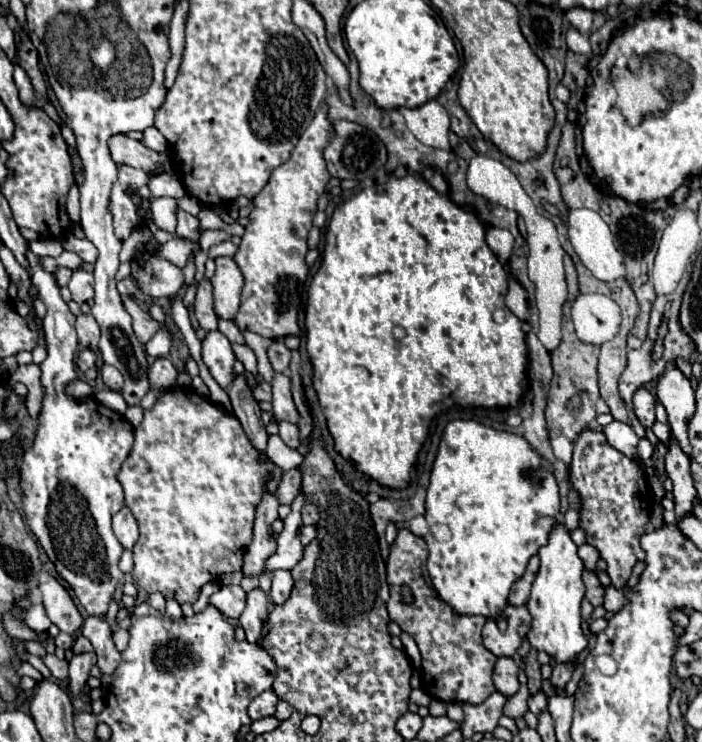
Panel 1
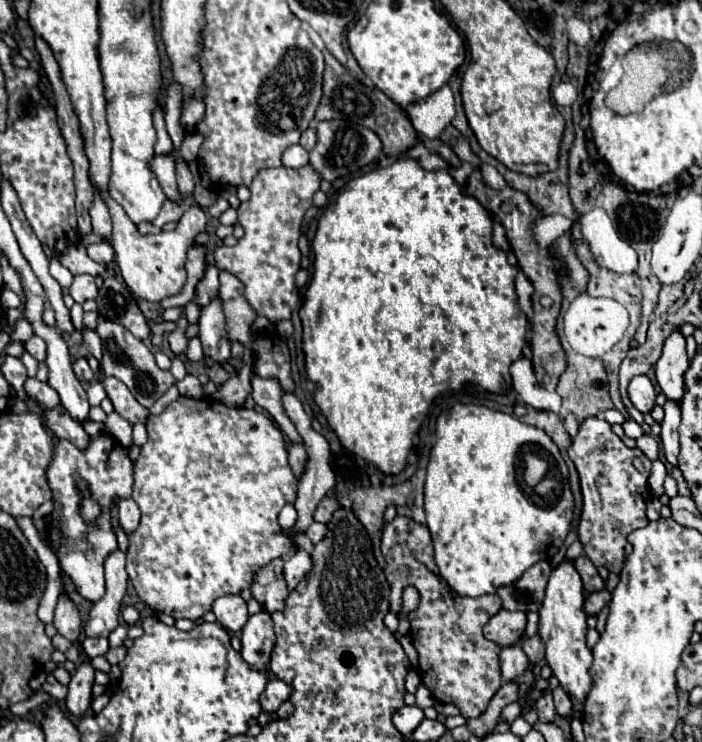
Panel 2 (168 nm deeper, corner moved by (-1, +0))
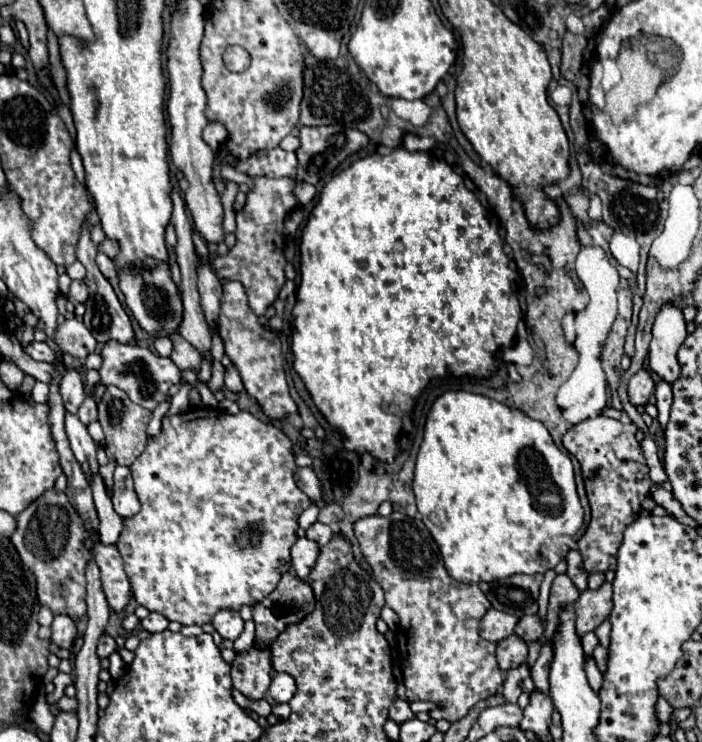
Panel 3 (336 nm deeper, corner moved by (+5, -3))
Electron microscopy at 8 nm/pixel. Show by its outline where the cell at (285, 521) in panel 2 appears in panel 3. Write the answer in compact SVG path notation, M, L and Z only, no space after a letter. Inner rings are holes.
M310 505L310 507L300 515L300 527L302 527L302 529L308 529L308 527L316 521L316 517L318 517L318 507L316 507L316 505Z

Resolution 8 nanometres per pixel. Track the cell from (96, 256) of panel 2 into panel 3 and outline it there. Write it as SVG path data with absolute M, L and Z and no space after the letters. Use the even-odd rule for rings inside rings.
M98 253L96 263L98 263L102 275L104 275L108 281L114 281L114 279L116 279L116 263L114 263L110 257L106 257L104 253Z

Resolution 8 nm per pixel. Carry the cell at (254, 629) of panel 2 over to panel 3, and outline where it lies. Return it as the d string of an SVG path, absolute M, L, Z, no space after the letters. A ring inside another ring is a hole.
M256 645L244 653L238 655L232 663L232 681L234 687L248 699L262 699L268 691L270 677L272 675L272 663L270 663L270 651L268 649L256 649Z

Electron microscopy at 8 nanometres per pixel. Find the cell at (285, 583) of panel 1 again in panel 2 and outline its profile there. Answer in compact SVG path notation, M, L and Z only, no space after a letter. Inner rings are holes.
M298 548L290 558L284 562L284 580L288 590L294 590L296 584L304 578L304 574L310 570L310 554L304 548Z

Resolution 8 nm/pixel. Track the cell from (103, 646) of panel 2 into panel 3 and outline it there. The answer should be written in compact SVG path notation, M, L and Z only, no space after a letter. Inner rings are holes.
M102 635L98 641L98 657L110 657L116 651L116 641L110 635Z

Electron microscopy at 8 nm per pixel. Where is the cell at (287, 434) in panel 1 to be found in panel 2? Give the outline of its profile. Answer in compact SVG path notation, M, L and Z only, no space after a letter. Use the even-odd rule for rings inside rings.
M290 442L290 446L288 446L288 462L290 462L294 474L300 476L302 470L304 470L304 464L306 464L306 450L304 450L302 444Z

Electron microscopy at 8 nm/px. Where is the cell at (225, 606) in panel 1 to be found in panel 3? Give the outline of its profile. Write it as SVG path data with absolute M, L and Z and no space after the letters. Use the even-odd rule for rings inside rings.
M228 609L218 611L212 619L212 625L224 639L230 639L230 641L236 641L240 637L240 633L244 631L244 621L242 621L240 613L228 611Z

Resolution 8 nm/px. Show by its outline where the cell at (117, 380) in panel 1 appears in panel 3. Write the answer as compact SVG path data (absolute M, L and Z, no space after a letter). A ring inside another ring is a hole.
M108 385L106 393L102 395L102 401L98 403L98 423L102 425L104 435L106 435L104 451L108 459L116 461L118 465L126 465L126 467L132 465L134 459L138 459L146 447L146 441L148 441L146 427L150 419L152 419L152 411L132 403L122 389Z

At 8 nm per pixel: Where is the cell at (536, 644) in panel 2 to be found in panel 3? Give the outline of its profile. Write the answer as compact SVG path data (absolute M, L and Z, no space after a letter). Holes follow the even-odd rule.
M528 615L528 617L522 617L514 629L514 633L518 637L522 637L526 643L530 641L538 641L542 639L544 635L544 623L540 619L540 615Z

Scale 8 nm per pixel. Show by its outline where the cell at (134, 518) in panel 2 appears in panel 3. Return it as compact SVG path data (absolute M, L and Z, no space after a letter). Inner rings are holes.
M116 467L114 471L114 497L112 497L112 503L114 503L114 511L126 519L126 517L132 517L140 511L140 501L138 501L138 495L132 487L132 475L130 475L130 469L128 467Z

